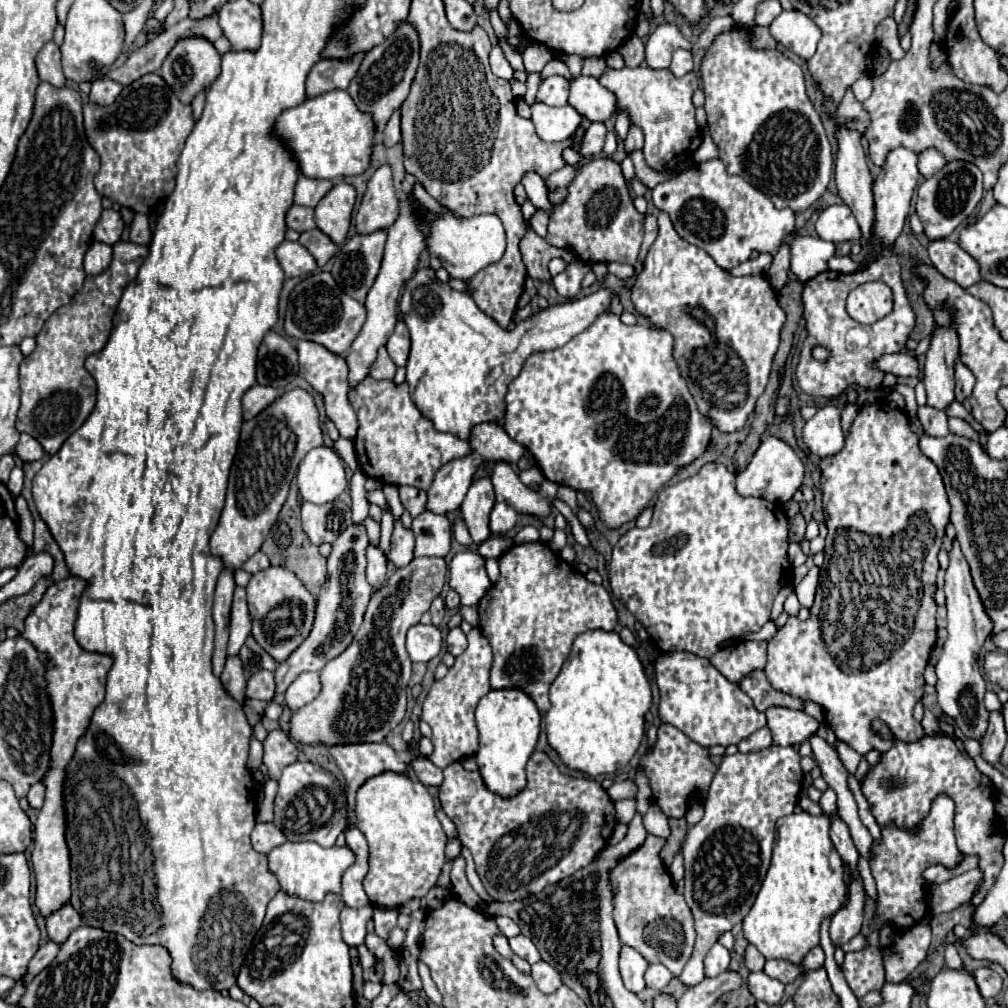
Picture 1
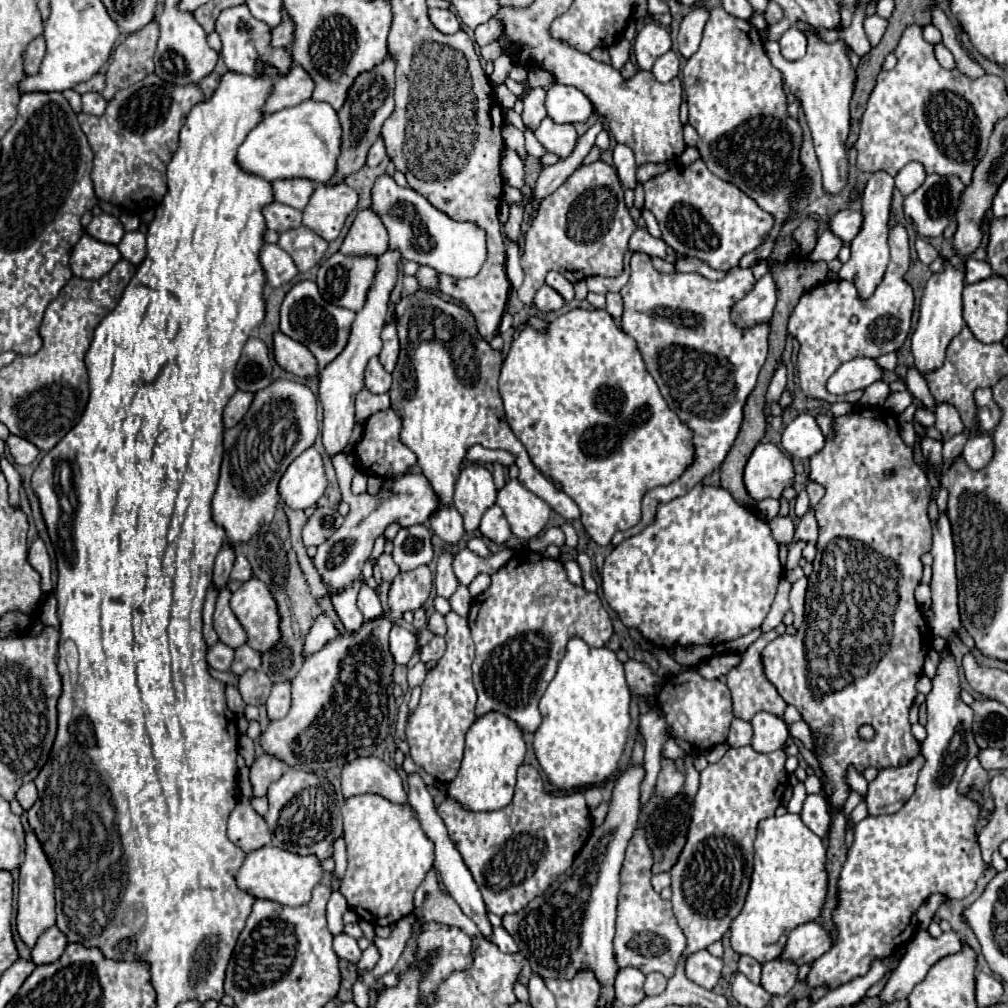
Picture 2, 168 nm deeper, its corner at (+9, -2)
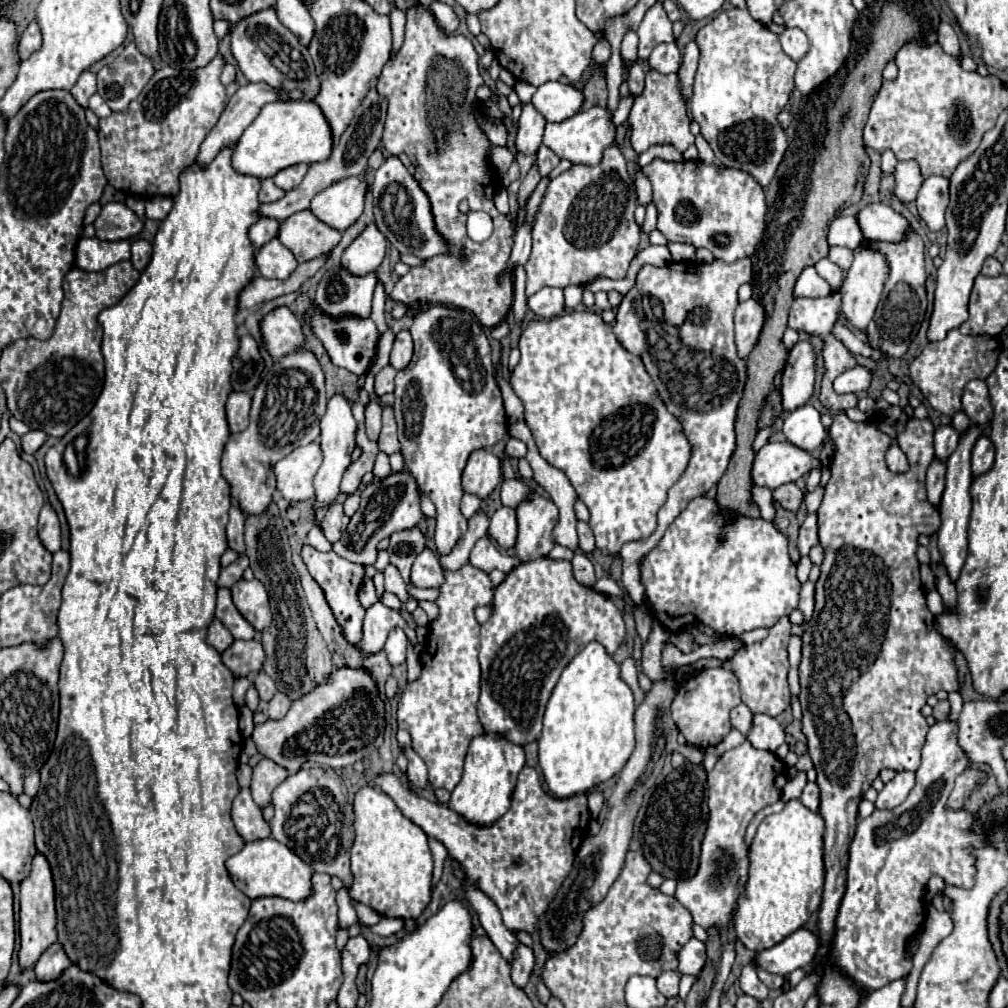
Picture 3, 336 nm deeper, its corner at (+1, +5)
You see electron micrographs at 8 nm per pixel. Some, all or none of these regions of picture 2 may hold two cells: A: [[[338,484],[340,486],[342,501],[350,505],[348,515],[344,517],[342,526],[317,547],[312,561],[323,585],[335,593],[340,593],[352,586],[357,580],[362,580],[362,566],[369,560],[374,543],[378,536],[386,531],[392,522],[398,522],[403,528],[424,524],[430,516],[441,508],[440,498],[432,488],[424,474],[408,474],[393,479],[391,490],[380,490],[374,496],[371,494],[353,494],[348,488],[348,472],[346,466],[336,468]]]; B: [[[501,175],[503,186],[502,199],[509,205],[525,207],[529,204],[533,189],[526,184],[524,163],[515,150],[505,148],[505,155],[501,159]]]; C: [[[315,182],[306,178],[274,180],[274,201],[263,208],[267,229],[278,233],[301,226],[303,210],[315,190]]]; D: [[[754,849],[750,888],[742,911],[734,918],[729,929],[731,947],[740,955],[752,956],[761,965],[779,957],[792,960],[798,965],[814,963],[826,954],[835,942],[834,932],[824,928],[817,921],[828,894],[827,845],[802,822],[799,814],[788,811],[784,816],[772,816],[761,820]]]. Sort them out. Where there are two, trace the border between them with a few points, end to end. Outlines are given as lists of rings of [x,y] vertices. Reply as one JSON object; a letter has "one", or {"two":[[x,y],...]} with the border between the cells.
{"A":"one","B":{"two":[[505,184],[507,183],[515,187],[529,200]]},"C":{"two":[[275,201],[285,203],[302,211]]},"D":{"two":[[816,921],[812,920],[798,925],[789,934],[781,956]]}}

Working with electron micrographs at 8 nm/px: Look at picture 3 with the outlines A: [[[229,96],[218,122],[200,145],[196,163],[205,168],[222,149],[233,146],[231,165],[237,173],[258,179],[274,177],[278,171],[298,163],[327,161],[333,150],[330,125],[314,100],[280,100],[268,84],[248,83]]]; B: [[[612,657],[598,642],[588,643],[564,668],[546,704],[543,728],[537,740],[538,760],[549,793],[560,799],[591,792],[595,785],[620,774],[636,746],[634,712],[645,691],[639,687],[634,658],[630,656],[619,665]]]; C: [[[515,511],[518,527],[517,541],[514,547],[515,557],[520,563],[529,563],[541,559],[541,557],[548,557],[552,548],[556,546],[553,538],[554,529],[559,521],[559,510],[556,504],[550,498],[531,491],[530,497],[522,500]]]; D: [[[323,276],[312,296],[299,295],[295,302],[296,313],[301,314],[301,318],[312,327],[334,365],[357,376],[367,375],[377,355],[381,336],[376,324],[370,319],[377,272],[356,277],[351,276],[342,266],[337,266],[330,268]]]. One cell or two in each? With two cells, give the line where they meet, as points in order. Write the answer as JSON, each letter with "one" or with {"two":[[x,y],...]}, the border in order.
{"A":{"two":[[279,100],[267,102],[243,129],[234,145]]},"B":{"two":[[620,665],[619,676],[631,691],[636,704]]},"C":"one","D":{"two":[[312,296],[312,303],[324,315],[335,319],[343,316],[369,318]]}}

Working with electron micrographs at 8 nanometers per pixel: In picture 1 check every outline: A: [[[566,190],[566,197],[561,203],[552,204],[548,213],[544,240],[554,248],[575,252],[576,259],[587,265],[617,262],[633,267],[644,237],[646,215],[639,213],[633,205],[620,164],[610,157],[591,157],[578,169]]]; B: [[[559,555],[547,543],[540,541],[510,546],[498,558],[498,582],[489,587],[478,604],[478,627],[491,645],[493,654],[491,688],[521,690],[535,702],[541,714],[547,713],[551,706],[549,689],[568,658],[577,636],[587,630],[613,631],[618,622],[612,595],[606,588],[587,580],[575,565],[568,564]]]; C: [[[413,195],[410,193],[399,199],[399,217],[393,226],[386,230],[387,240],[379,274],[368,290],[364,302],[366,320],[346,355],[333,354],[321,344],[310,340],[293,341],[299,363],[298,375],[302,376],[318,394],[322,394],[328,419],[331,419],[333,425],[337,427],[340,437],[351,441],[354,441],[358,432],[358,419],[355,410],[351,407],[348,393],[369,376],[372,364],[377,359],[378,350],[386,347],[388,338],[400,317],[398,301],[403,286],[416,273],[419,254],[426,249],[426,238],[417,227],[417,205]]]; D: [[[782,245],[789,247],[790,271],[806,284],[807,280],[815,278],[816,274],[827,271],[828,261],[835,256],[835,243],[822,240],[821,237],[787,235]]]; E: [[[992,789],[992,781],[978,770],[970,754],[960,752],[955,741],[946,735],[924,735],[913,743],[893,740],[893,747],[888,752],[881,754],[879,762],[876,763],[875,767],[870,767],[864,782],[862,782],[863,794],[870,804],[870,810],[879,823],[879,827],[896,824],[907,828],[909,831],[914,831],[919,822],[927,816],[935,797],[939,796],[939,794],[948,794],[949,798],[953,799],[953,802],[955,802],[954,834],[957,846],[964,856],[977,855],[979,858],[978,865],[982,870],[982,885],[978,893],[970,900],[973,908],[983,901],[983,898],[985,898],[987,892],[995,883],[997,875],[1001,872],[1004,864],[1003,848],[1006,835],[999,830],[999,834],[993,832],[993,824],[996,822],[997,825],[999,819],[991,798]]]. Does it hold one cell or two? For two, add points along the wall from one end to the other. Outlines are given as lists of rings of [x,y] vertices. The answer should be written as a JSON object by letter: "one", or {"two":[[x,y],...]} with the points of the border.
{"A":"one","B":"one","C":{"two":[[344,355],[348,388],[350,390]]},"D":"one","E":"one"}

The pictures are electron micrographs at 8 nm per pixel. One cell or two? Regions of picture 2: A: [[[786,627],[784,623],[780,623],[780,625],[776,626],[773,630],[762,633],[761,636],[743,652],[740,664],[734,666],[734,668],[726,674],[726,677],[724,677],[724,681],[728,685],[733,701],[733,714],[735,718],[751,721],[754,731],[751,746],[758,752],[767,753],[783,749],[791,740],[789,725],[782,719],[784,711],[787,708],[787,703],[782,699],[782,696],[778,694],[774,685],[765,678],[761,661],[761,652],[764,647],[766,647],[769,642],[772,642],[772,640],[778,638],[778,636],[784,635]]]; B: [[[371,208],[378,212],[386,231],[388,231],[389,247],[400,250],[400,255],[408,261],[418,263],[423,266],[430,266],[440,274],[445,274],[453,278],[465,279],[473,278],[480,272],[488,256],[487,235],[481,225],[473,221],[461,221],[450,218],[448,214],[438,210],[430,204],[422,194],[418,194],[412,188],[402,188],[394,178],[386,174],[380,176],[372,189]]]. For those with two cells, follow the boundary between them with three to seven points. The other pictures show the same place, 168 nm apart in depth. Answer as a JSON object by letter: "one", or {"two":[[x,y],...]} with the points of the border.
{"A":{"two":[[781,717],[769,711],[758,711],[751,718],[751,721]]},"B":"one"}

